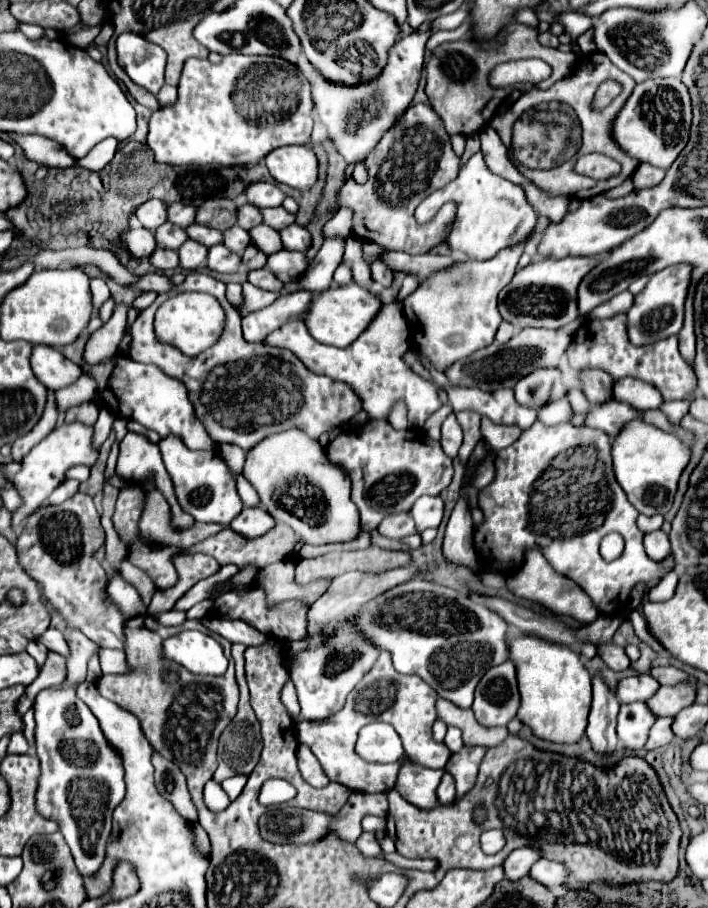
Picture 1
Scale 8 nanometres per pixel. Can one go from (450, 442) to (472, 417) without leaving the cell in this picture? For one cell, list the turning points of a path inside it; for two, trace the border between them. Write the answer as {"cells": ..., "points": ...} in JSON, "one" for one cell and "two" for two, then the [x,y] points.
{"cells":"two","points":[[456,414],[458,422],[460,423],[460,426],[463,430],[463,444],[459,449],[458,455]]}

